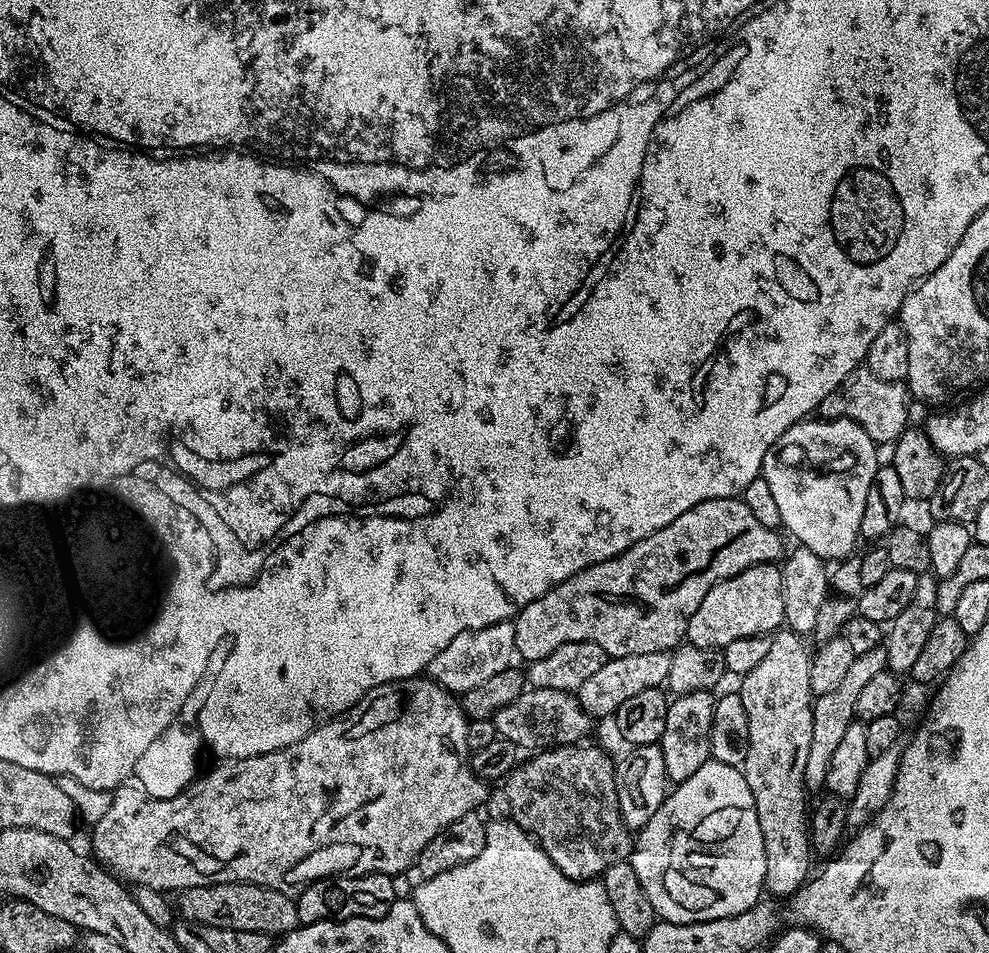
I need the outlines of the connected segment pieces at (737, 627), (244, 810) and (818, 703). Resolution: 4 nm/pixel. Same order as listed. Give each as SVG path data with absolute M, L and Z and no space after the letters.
M755 564L742 570L742 574L734 574L730 578L718 582L718 586L714 586L710 590L710 594L706 594L706 598L702 598L702 606L698 606L698 610L694 610L694 618L690 618L688 627L687 643L699 648L722 650L737 638L775 633L784 624L783 589L782 574L776 564Z
M413 678L411 680L401 680L395 684L382 684L380 688L371 688L366 692L363 698L355 709L347 713L346 718L332 718L327 722L316 727L312 733L306 738L302 738L296 744L290 745L289 748L282 750L274 750L270 754L262 754L261 756L251 756L250 758L242 758L241 760L229 760L227 762L217 763L217 768L212 768L208 773L201 775L199 778L192 781L184 791L179 792L174 798L166 798L165 800L154 800L149 798L144 789L132 782L125 782L111 793L112 801L108 804L108 809L104 812L104 817L96 824L96 829L92 832L92 848L95 859L101 865L107 866L117 877L123 878L125 881L133 880L133 885L142 887L152 887L159 889L165 894L172 894L175 888L179 890L197 888L198 886L206 886L207 884L262 884L266 888L283 889L284 884L296 884L295 886L303 886L310 884L314 880L323 880L325 876L338 876L341 874L363 874L365 872L380 872L383 876L391 876L393 878L407 873L410 862L414 862L414 858L422 850L422 846L426 846L426 842L430 842L430 838L434 838L434 834L438 834L446 826L450 826L450 822L454 822L458 818L462 818L462 814L467 812L477 811L481 806L480 803L488 796L489 785L481 780L475 772L472 771L470 763L470 745L468 743L468 729L463 719L452 721L448 720L445 724L436 724L436 712L457 712L461 711L459 699L453 693L448 692L440 684L431 678Z
M884 647L871 648L869 652L856 656L854 662L850 662L850 671L842 677L842 682L838 682L838 686L834 686L834 690L826 690L826 694L813 699L814 734L810 734L810 751L806 758L806 774L804 775L805 788L809 790L824 788L826 770L830 770L830 758L833 756L836 747L842 743L846 729L854 722L858 694L862 694L862 689L870 682L870 678L874 678L874 674L885 671L887 667Z

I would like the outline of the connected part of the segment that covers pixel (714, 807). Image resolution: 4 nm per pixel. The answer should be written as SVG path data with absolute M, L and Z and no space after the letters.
M710 758L698 766L690 778L679 781L667 793L654 816L639 829L630 863L657 917L669 924L697 924L714 918L730 918L761 903L760 892L765 891L766 846L762 826L758 826L754 794L743 771Z

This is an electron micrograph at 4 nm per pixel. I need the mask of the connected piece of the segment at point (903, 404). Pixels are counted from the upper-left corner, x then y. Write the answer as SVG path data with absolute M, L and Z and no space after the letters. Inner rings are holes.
M853 374L845 378L830 394L826 394L818 412L824 418L853 420L862 426L862 430L866 430L866 434L870 434L872 440L879 442L891 436L901 436L909 427L908 400L910 401L910 393L903 383L883 380L871 374L864 374L864 377ZM858 402L857 408L852 408L852 404Z

